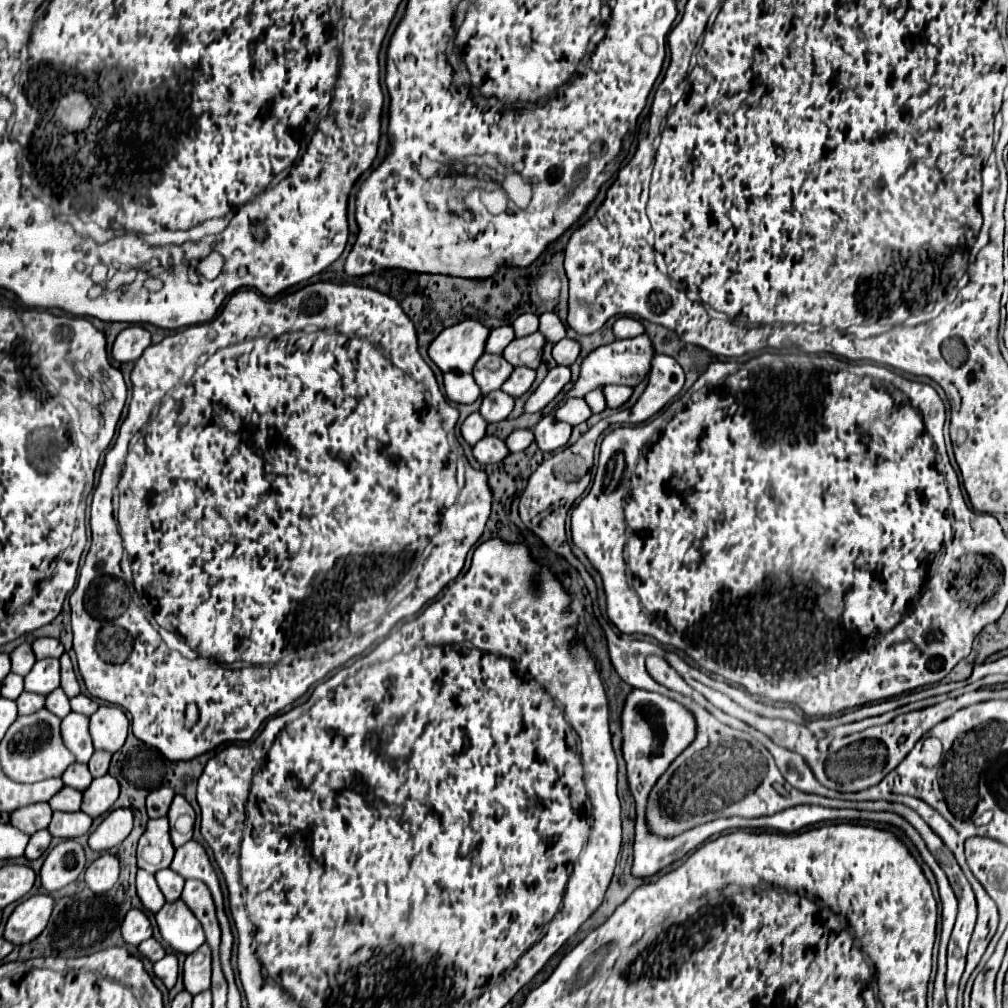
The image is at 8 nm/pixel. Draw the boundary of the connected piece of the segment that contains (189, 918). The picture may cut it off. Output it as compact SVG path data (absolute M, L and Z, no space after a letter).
M182 900L166 902L156 912L156 924L162 938L178 952L192 954L192 950L204 944L204 932L196 916L186 908Z

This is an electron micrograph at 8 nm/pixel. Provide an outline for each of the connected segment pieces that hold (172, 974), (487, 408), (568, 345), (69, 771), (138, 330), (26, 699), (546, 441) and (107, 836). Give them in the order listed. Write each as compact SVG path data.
M166 954L162 960L154 964L154 974L162 980L166 988L172 988L178 978L178 960L174 954Z
M496 390L488 396L484 396L478 412L488 424L494 424L494 422L504 420L512 412L512 408L514 408L514 398L504 394L502 390Z
M564 338L560 340L554 348L552 348L552 358L556 360L556 364L560 366L570 366L580 354L580 344L576 340Z
M74 762L66 768L66 772L62 774L62 782L70 788L76 788L76 790L86 790L88 784L92 782L92 776L88 772L88 766L86 764L80 764L80 762Z
M128 326L116 336L112 344L112 358L118 362L136 362L148 346L150 332L142 326Z
M22 692L22 696L16 700L18 704L18 714L32 714L40 708L44 708L44 696L32 694L32 692Z
M544 416L532 428L532 432L534 432L536 444L542 452L554 452L554 450L566 446L570 432L572 432L572 426L564 424L564 422L554 422L552 416Z
M116 808L90 834L88 846L96 852L114 850L118 844L124 842L130 830L132 830L132 812L128 808Z

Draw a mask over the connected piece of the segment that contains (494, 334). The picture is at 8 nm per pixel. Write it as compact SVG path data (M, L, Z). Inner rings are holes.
M512 326L494 328L494 330L490 330L490 336L488 336L486 346L484 346L484 352L488 352L488 354L502 354L504 348L506 348L512 340L514 340Z

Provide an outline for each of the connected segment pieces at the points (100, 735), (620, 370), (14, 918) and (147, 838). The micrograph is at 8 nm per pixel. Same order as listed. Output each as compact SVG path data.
M100 706L96 714L90 716L90 736L94 750L118 752L128 734L128 718L118 706Z
M646 334L636 336L636 338L628 338L628 340L614 340L612 344L606 344L606 346L600 346L600 348L592 350L580 364L578 380L572 384L572 388L566 392L564 400L556 408L560 408L570 398L584 398L588 392L592 392L600 386L608 386L608 384L636 386L636 384L640 384L644 380L644 376L648 374L652 356L654 356L652 342Z
M36 894L20 902L6 922L4 940L14 946L32 942L46 928L52 914L52 904L54 900L48 894Z
M168 818L148 820L146 832L138 842L138 868L156 874L170 866L174 856L174 846L168 834Z

